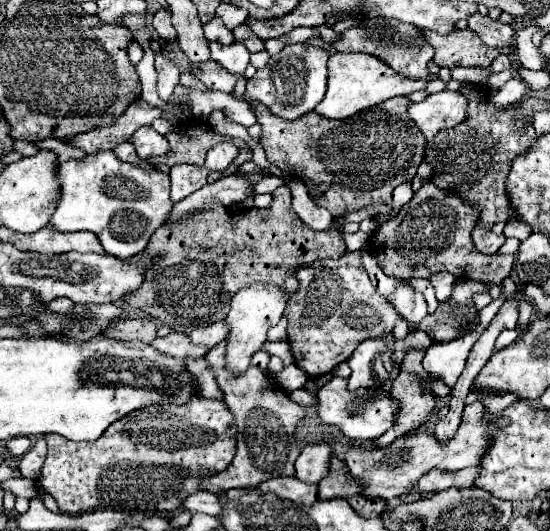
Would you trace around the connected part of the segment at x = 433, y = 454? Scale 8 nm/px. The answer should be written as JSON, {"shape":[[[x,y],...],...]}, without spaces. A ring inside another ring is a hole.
{"shape":[[[472,403],[464,407],[462,423],[456,433],[456,437],[448,443],[440,443],[432,435],[408,435],[408,439],[396,439],[396,443],[388,447],[350,447],[346,451],[346,465],[350,469],[350,475],[364,487],[364,493],[368,497],[382,497],[392,499],[396,495],[410,493],[408,483],[416,483],[424,473],[430,469],[444,469],[444,471],[456,471],[464,467],[472,467],[480,463],[480,455],[488,449],[488,427],[482,419],[484,405]]]}

